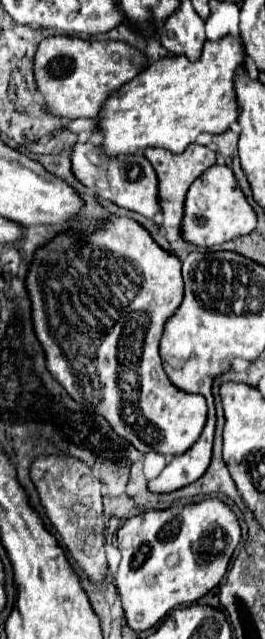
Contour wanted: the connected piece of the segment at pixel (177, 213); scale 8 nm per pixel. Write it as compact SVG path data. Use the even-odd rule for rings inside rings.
M194 142L182 154L172 154L170 150L164 150L164 148L146 148L144 156L154 166L154 172L158 176L158 202L160 202L160 212L164 216L164 220L162 220L164 234L166 234L166 238L170 242L172 240L182 240L182 236L180 236L180 222L182 222L182 214L184 214L186 192L188 192L190 184L204 170L208 170L216 162L216 152L212 148L208 148L208 146L200 146L200 144Z

